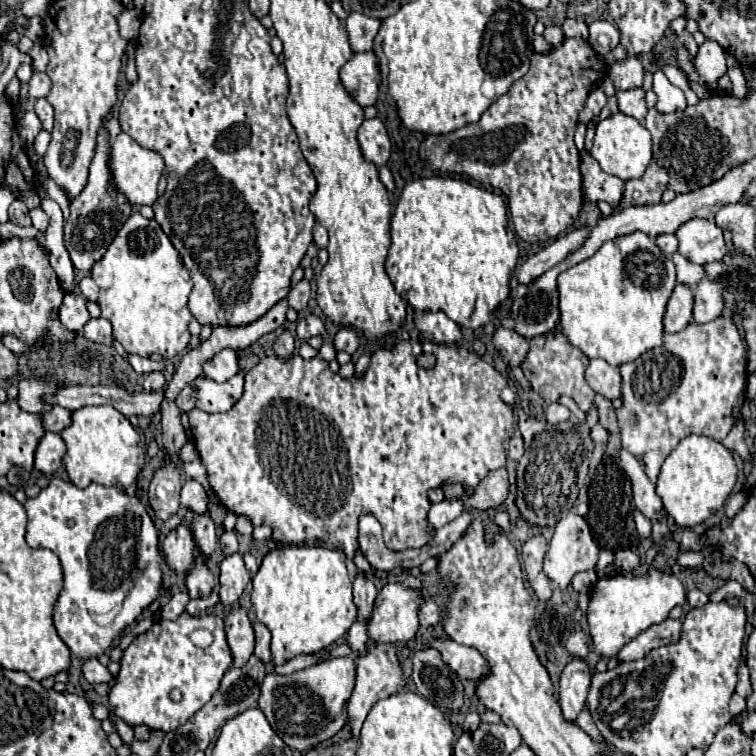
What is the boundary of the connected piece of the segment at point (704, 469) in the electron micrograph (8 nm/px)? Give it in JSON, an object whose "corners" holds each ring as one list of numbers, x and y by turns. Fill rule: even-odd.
{"corners":[[690,435,682,439,662,463,656,481,656,493,674,523,692,529,696,525,706,523,716,511,724,507,730,491,734,489,736,471,738,469,732,459,732,453,722,443,700,435]]}

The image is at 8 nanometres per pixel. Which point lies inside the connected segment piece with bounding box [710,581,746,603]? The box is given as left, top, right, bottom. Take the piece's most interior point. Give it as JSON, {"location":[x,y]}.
{"location":[732,589]}

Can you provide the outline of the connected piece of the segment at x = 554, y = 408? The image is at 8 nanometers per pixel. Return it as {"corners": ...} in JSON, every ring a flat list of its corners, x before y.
{"corners":[[550,403,548,409,546,409,546,419,552,425,556,425,560,421,566,421,568,417,570,417,570,411,564,405,560,405,560,403]]}

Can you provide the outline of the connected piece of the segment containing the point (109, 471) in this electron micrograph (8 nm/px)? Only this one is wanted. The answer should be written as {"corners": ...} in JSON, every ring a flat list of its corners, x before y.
{"corners":[[110,405,100,407,82,407,74,411,72,425,62,431,62,439,68,447,64,455,64,467,70,481,84,489,90,483,128,487,136,481,138,473,144,467,144,441,130,421]]}

